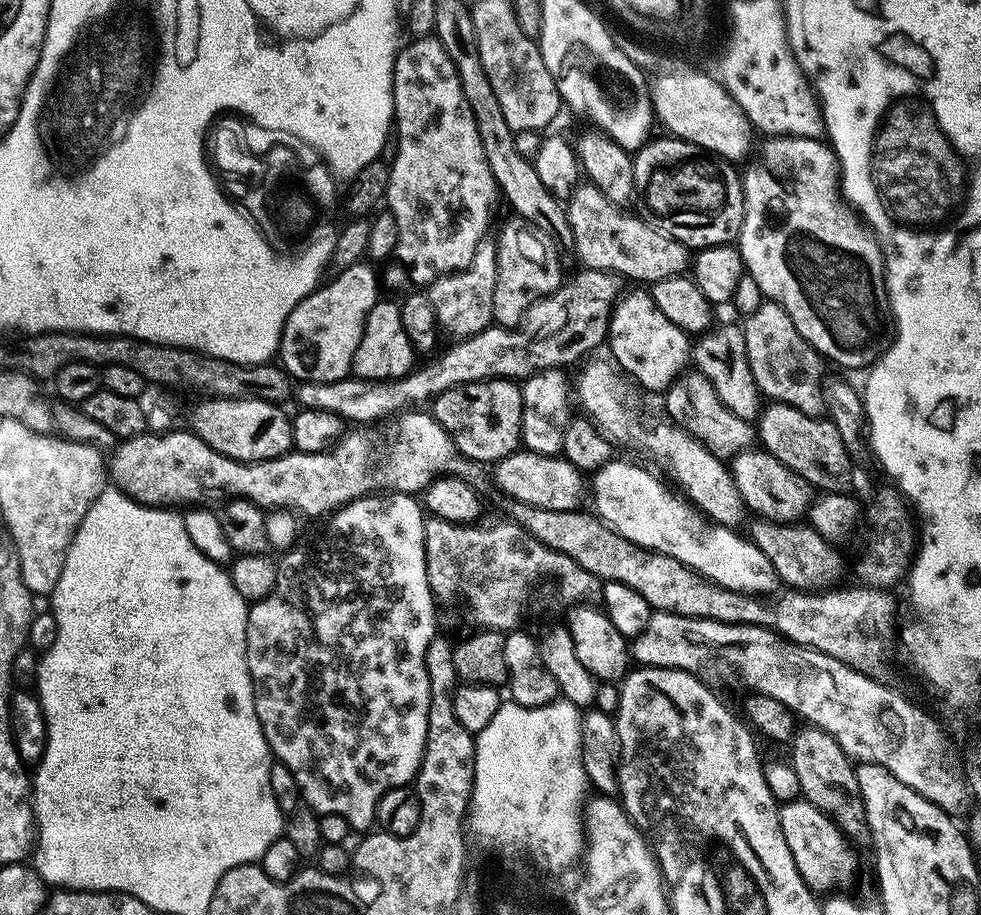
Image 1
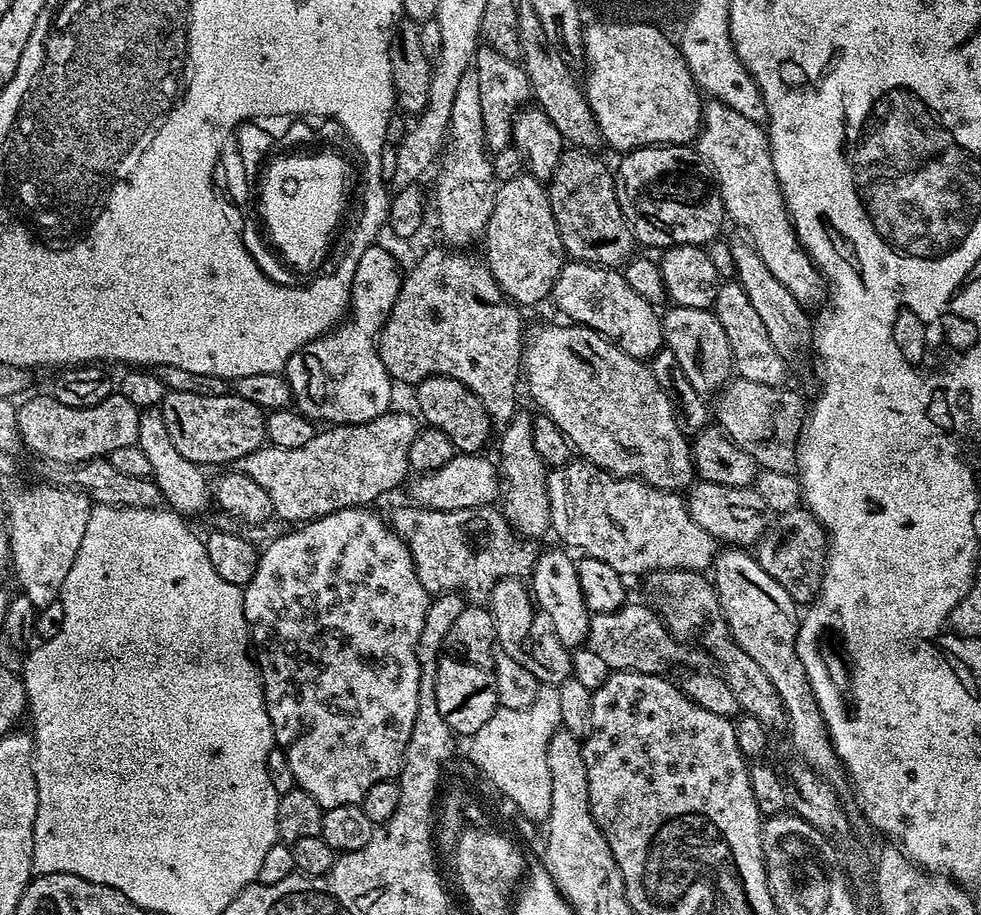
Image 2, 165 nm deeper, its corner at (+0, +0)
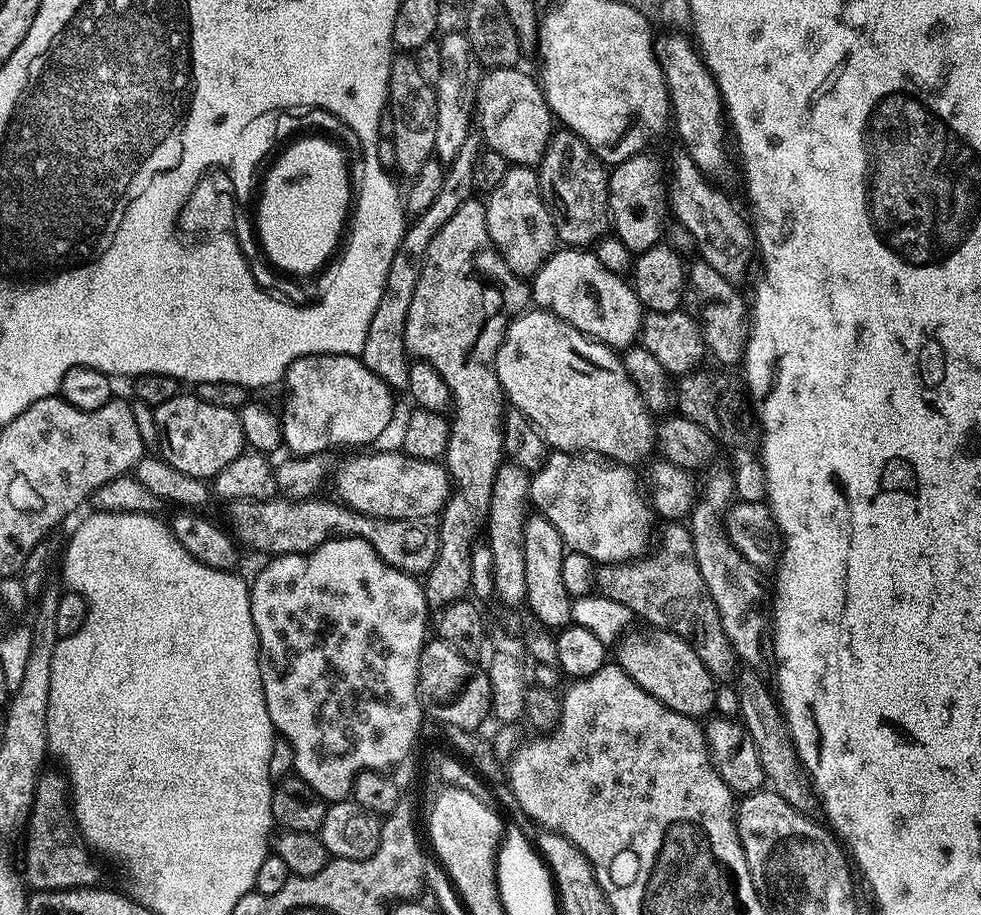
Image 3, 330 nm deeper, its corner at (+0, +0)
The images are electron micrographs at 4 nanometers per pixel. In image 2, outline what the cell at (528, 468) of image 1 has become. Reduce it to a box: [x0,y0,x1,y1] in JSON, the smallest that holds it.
[407,454,502,510]

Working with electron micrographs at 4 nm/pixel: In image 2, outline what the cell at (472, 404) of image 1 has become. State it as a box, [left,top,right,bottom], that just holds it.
[415,376,494,454]

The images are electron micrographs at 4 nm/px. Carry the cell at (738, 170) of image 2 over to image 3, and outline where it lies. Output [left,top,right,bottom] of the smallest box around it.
[655,31,726,170]

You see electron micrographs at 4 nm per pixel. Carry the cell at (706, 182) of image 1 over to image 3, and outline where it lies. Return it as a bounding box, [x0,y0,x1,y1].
[608,154,666,254]

